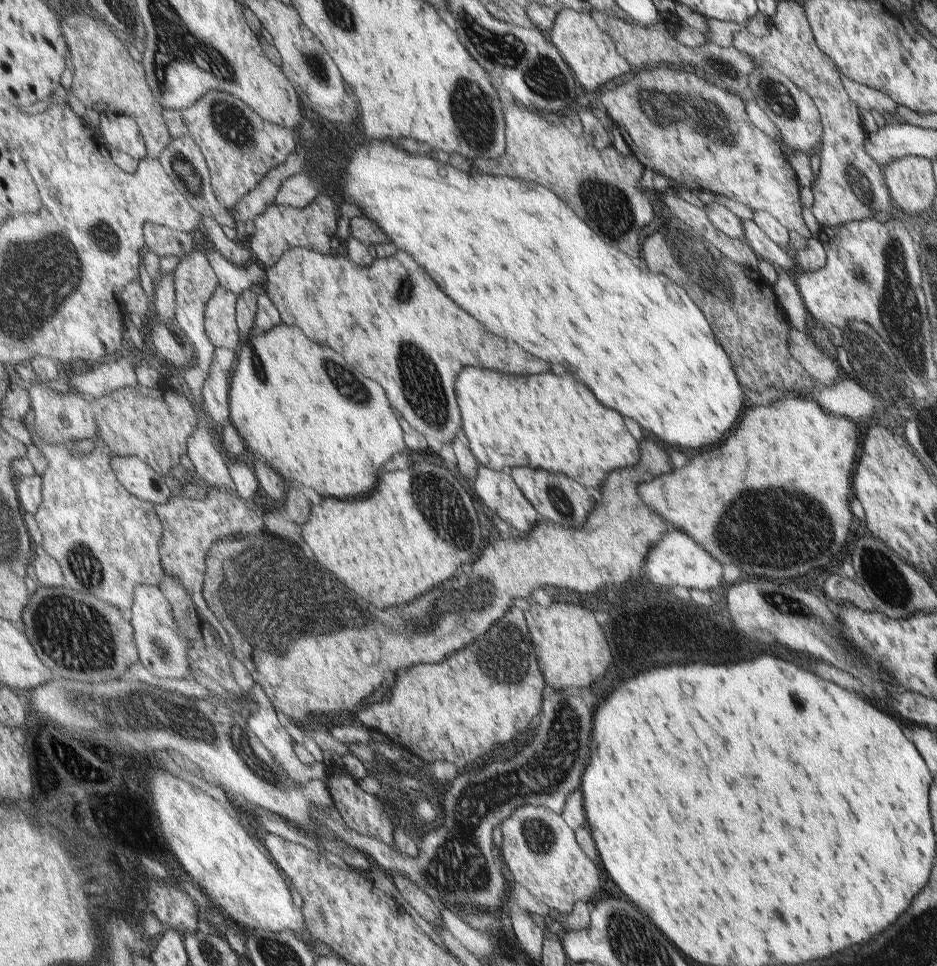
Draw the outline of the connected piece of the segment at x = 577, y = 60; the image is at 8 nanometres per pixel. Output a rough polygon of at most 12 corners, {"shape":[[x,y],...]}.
{"shape":[[565,6],[547,32],[590,93],[631,70],[593,14]]}

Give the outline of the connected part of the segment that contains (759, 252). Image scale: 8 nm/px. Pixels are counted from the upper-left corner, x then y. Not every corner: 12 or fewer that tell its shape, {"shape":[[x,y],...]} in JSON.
{"shape":[[741,220],[743,240],[758,259],[796,273],[782,247],[759,230]]}

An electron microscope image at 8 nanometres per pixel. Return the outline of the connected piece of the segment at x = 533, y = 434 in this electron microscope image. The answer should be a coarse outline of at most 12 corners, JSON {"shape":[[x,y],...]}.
{"shape":[[465,368],[481,465],[594,494],[642,457],[627,418],[573,376]]}

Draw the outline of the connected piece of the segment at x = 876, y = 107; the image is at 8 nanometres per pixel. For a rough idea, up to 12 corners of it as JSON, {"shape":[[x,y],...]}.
{"shape":[[839,74],[846,93],[857,107],[894,113],[896,104],[874,88]]}

